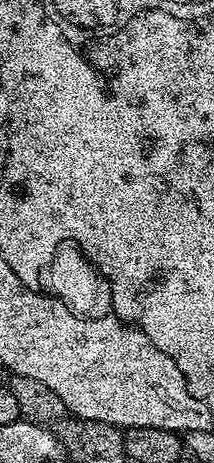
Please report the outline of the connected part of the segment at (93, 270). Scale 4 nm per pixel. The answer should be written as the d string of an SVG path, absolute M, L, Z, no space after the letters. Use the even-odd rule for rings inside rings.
M61 239L53 246L49 256L41 260L39 270L33 280L24 282L28 291L48 293L70 306L73 313L79 315L102 315L112 310L112 285L106 271L90 257L85 245L79 239ZM52 252L62 257L54 257Z

